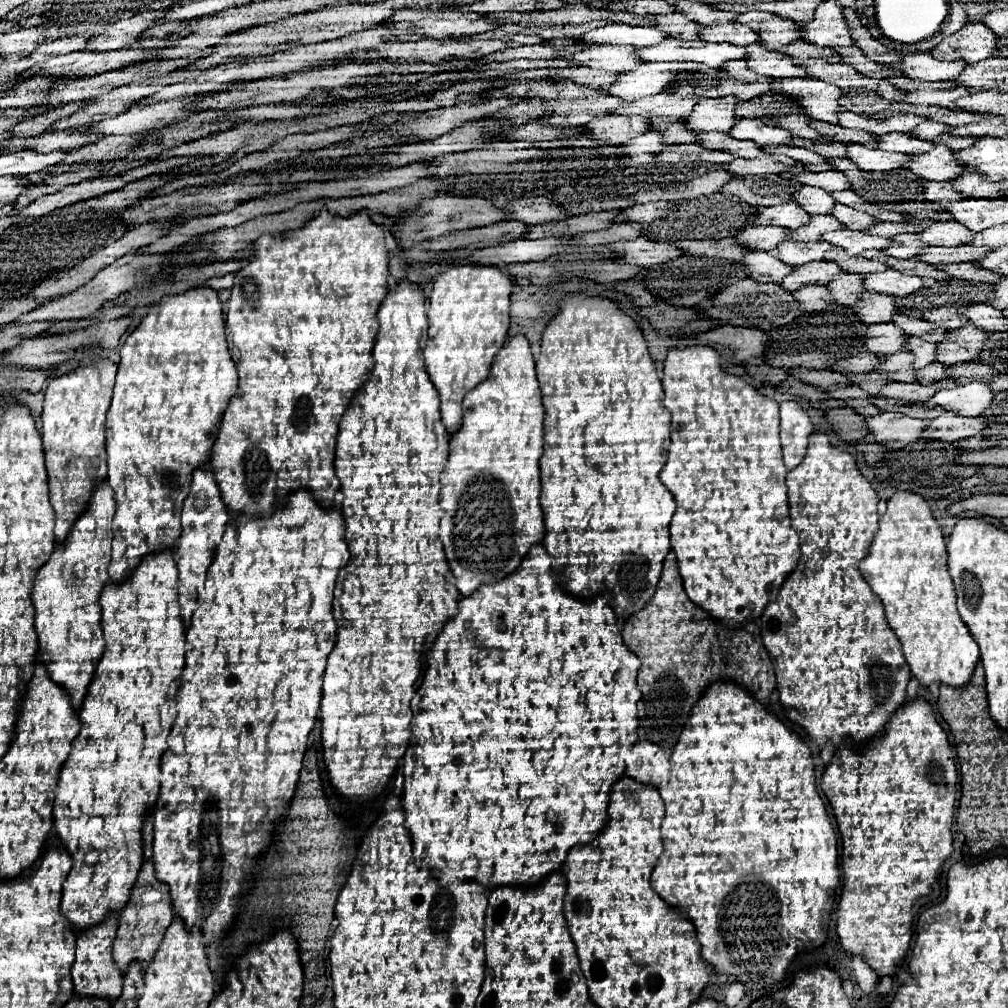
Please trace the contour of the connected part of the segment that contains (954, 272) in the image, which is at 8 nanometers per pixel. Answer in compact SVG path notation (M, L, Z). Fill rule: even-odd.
M955 263L955 265L939 265L939 269L943 269L949 277L957 277L957 279L967 279L967 281L983 281L983 283L999 283L1001 279L1005 279L1001 273L983 269L977 263Z

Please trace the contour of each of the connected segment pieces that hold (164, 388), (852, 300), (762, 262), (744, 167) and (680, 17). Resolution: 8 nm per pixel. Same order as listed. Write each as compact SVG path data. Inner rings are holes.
M207 285L179 295L165 295L147 307L141 325L121 347L113 401L107 411L107 481L113 485L117 513L113 517L113 553L109 579L125 579L139 561L163 547L175 547L181 533L181 505L189 493L191 473L209 461L211 445L227 401L237 393L237 367L225 341L223 309L217 291Z
M841 273L839 279L835 279L833 283L829 283L829 289L835 297L837 303L841 305L847 305L847 307L853 307L863 293L869 293L865 287L863 287L863 275L851 275L851 273Z
M753 251L751 255L743 257L741 263L751 271L751 279L755 281L773 281L779 283L783 281L789 273L793 273L793 265L779 261L775 255L765 253L765 251Z
M761 155L761 157L755 157L755 159L735 159L731 161L733 169L735 169L735 175L741 177L741 175L765 175L765 173L783 173L783 169L791 169L795 163L787 161L779 161L777 157L771 157L771 155Z
M669 13L669 15L657 15L655 17L657 27L671 35L671 37L683 37L683 39L699 39L701 25L697 21L685 19L683 13Z

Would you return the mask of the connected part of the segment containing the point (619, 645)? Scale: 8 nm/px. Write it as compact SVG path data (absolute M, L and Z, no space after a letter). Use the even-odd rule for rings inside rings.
M531 545L529 553L521 559L521 565L495 583L483 583L475 593L459 599L459 613L445 621L441 633L433 641L431 651L425 655L427 667L419 687L419 709L413 713L411 743L403 757L403 807L405 825L413 841L413 861L419 869L429 869L435 877L445 881L477 879L483 887L495 885L533 885L547 873L559 871L565 863L567 851L577 843L587 843L603 829L607 819L609 791L613 783L624 775L623 755L625 745L637 739L637 701L641 699L637 687L639 657L623 643L617 615L607 603L607 597L595 595L595 601L573 597L565 593L555 579L553 559L545 545Z

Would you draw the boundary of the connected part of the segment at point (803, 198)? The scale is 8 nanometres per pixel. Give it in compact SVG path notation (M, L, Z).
M805 185L795 195L795 201L803 209L807 209L811 215L817 215L817 213L829 215L829 213L833 213L833 207L835 207L835 199L831 197L831 193L827 193L825 189L819 189L819 187L809 187L809 185Z

